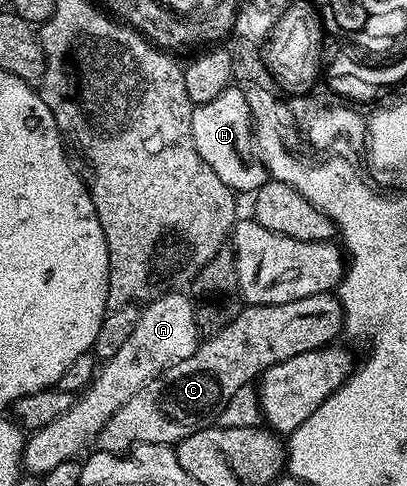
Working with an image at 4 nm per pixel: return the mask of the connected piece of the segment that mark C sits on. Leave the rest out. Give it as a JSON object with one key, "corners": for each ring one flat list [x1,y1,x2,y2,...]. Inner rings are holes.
{"corners":[[334,292,309,295,305,299,276,305,247,305,239,312,237,319,229,323,229,327,200,340,189,359,181,359,181,363,170,365,164,373,145,383,141,391,129,398,101,427,97,438,98,448,104,453,122,455,136,445,174,446,214,422,225,403,233,399,233,394,241,391,241,387,252,384,269,367,293,355,301,355,305,349,330,346,334,342,331,340,343,332,343,307]]}

